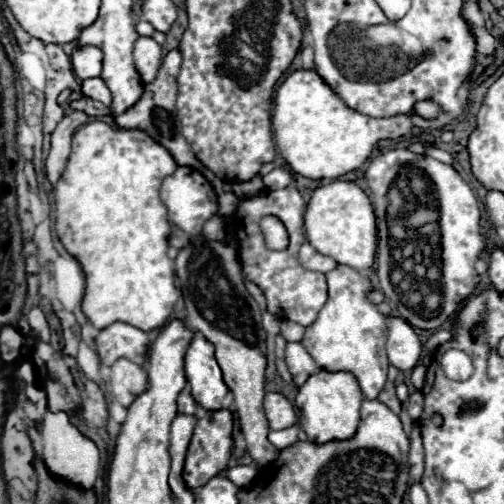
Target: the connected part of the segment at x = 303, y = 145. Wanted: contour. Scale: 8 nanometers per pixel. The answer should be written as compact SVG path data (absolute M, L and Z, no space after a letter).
M294 70L275 92L272 130L276 148L290 168L306 178L340 178L360 168L378 140L404 136L412 128L406 114L376 120L350 110L314 70Z

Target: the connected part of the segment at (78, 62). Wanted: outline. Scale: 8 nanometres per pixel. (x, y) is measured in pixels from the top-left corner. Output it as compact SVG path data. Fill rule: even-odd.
M96 46L74 48L72 52L72 68L80 80L100 76L102 72L102 50Z

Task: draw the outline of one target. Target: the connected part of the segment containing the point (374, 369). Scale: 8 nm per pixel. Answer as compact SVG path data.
M336 266L328 280L328 302L320 310L314 324L306 326L302 346L326 372L350 372L356 376L364 398L378 398L386 384L386 370L382 368L380 354L386 344L386 316L382 316L366 294L372 288L370 280L350 266Z

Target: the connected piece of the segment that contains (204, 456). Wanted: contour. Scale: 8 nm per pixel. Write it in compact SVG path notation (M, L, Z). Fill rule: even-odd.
M208 410L204 412L194 428L194 436L186 454L184 464L184 482L188 488L204 486L212 476L228 466L232 450L232 412L230 410Z

